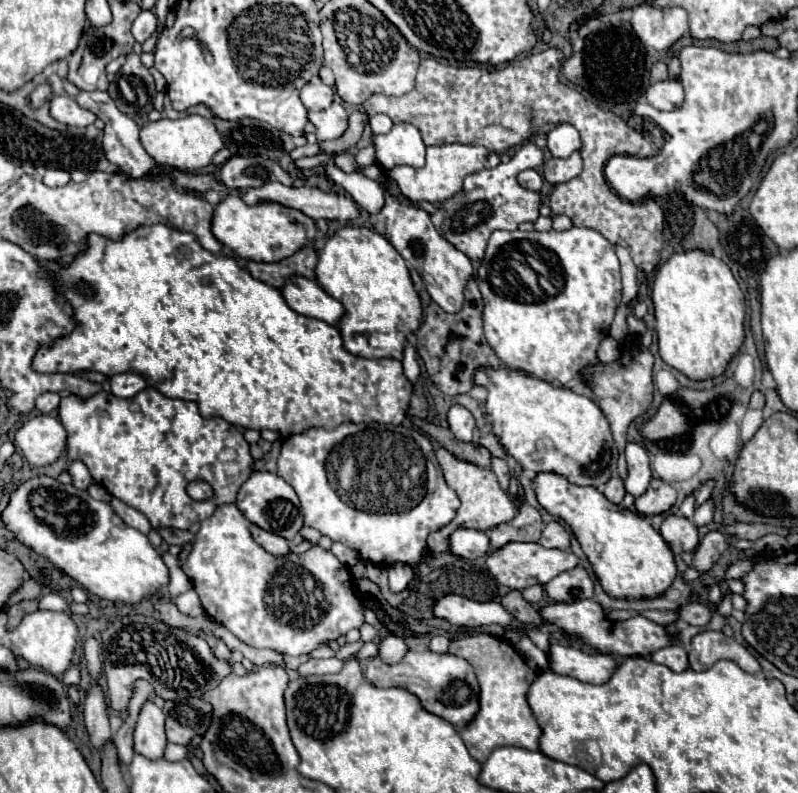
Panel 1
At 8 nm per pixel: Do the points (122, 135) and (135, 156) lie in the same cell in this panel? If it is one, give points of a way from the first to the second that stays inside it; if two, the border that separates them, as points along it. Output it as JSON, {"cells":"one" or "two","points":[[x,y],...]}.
{"cells":"one","points":[[136,154]]}

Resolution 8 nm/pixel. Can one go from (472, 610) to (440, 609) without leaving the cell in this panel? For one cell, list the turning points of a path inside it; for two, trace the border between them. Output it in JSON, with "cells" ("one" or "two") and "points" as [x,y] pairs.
{"cells":"one","points":[[465,611],[446,603]]}

